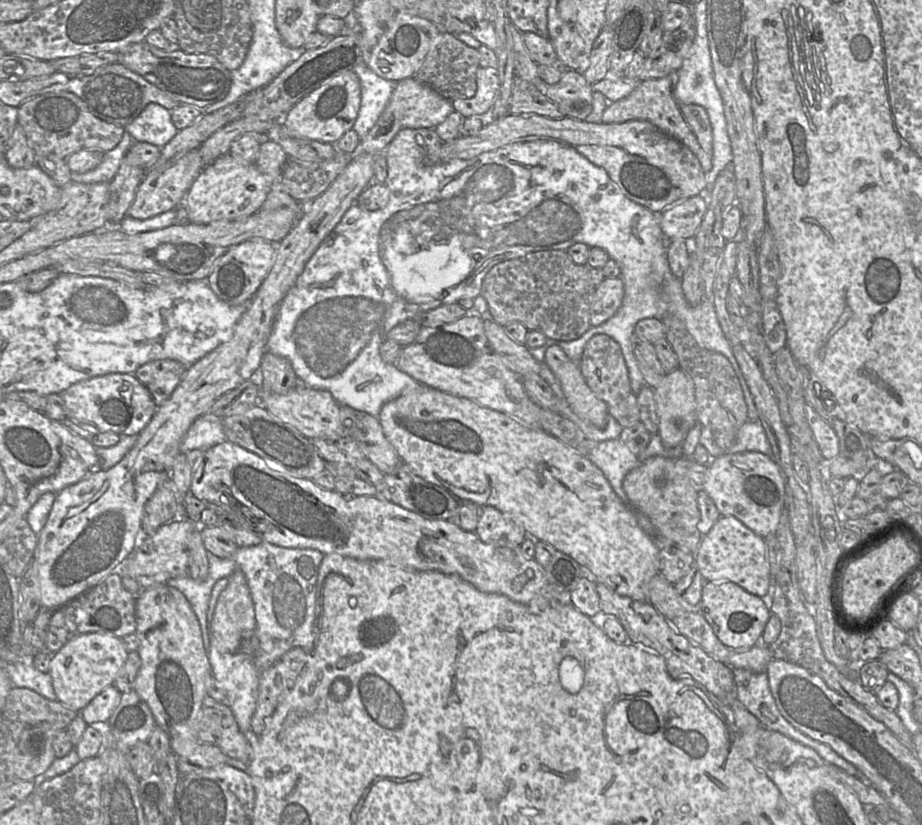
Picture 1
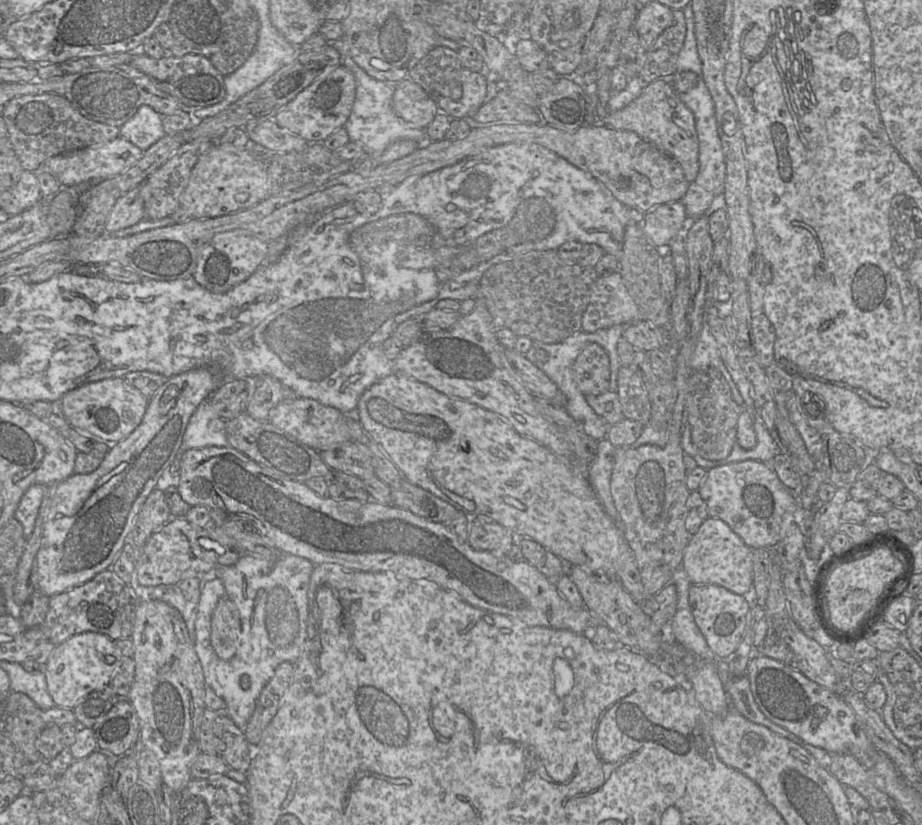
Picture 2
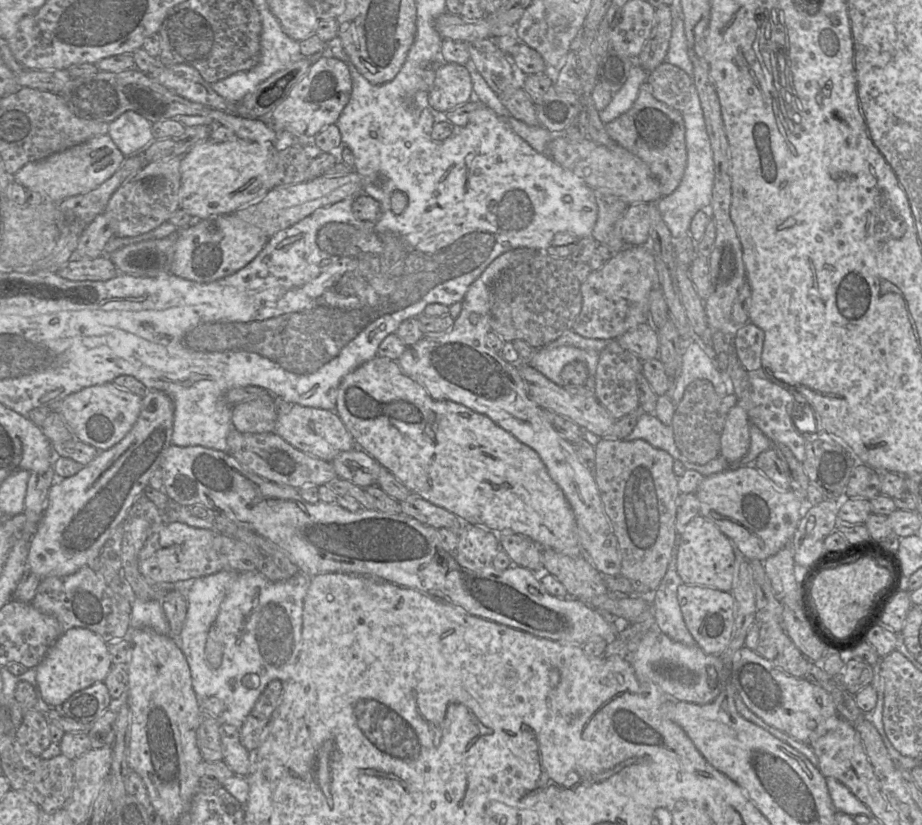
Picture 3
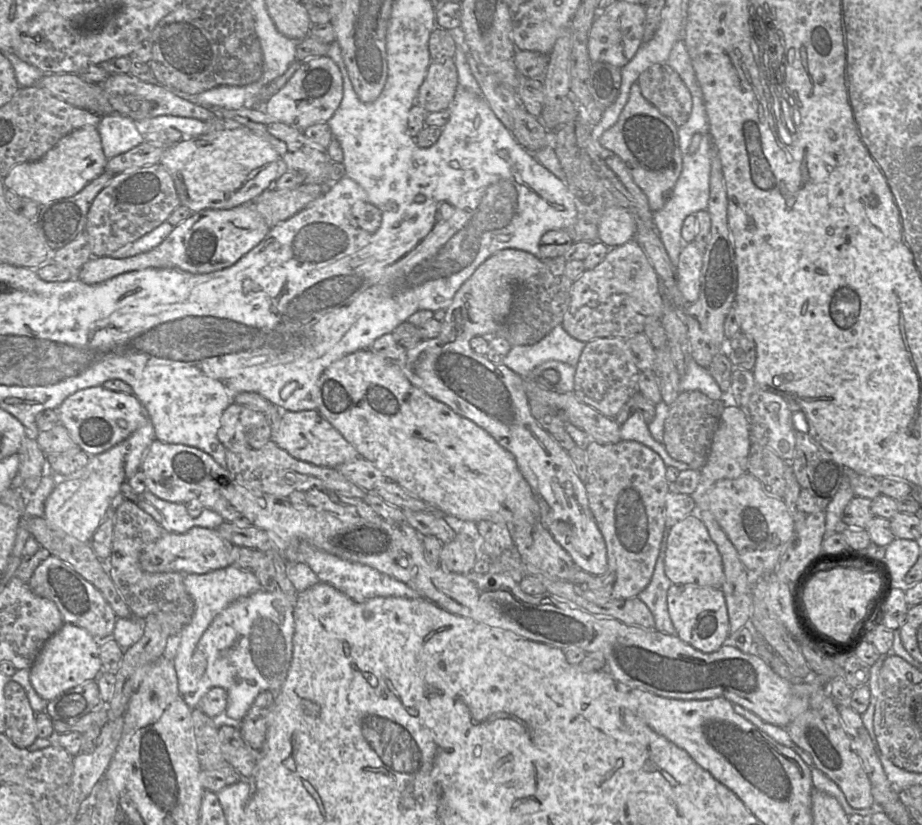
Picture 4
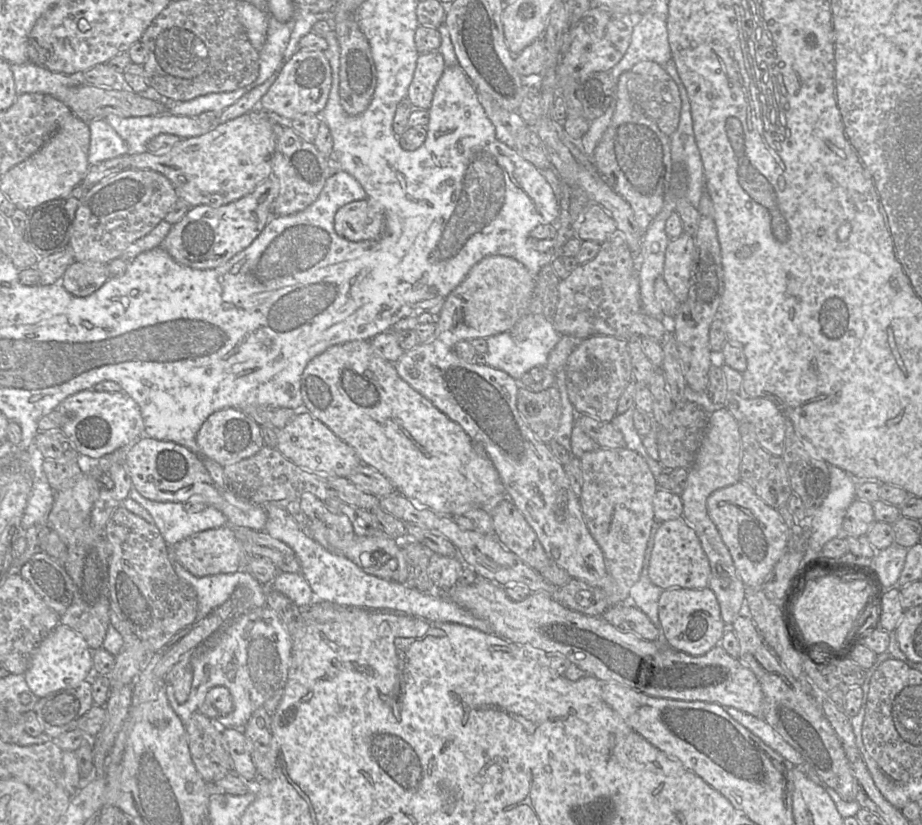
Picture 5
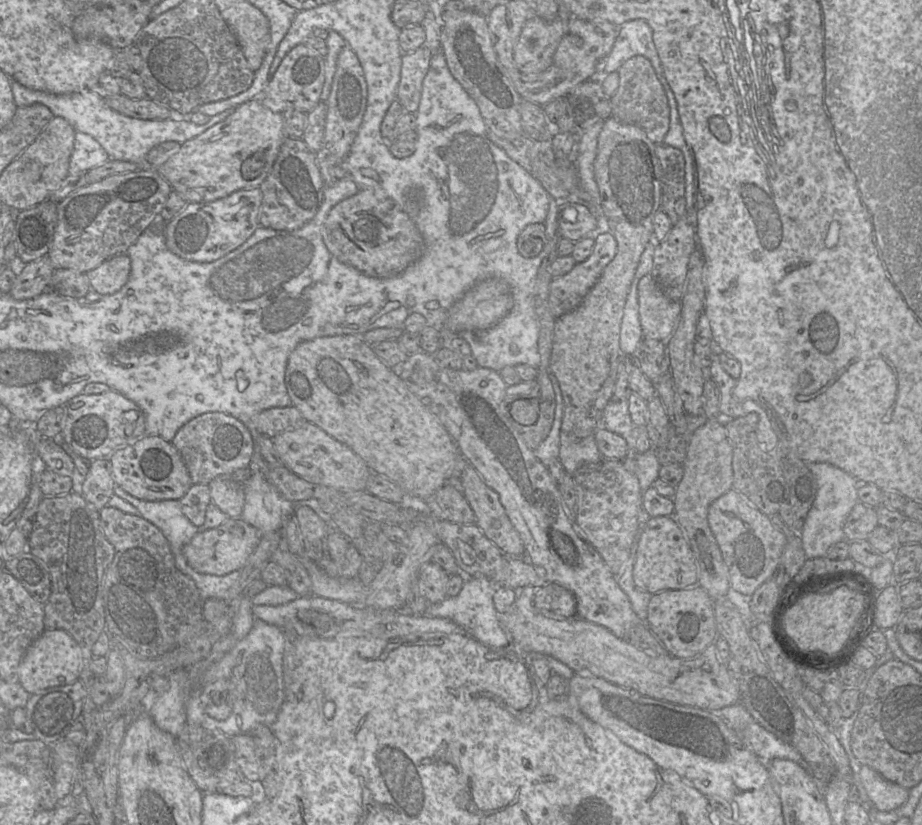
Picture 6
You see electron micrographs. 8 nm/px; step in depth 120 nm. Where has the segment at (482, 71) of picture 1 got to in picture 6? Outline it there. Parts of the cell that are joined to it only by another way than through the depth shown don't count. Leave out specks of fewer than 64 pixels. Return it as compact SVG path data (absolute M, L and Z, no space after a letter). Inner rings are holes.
M425 45L402 55L397 100L404 110L415 113L418 110L423 80L429 70L433 52Z

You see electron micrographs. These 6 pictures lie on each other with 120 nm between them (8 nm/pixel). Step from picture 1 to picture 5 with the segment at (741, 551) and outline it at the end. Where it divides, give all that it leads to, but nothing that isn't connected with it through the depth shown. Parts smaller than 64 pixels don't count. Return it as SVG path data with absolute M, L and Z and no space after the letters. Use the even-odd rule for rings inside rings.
M681 516L660 523L654 535L648 564L650 581L663 590L672 587L701 589L708 587L711 575L709 560L694 529Z

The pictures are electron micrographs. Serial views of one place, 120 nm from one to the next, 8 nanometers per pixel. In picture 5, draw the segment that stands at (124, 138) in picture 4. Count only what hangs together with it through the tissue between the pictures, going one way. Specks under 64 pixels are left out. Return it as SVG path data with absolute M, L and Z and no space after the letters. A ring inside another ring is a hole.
M104 119L92 120L90 129L90 145L88 163L90 166L122 156L127 153L125 140Z

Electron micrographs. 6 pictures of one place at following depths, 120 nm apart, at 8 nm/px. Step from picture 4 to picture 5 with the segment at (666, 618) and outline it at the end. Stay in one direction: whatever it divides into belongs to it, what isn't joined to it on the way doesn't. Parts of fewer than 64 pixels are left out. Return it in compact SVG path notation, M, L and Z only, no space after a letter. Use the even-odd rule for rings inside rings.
M655 520L645 553L643 569L639 580L630 589L628 602L631 602L634 606L644 612L654 626L659 629L661 634L658 616L658 599L663 589L653 584L648 577L648 564L653 548L654 535L660 523L661 522L656 522Z

